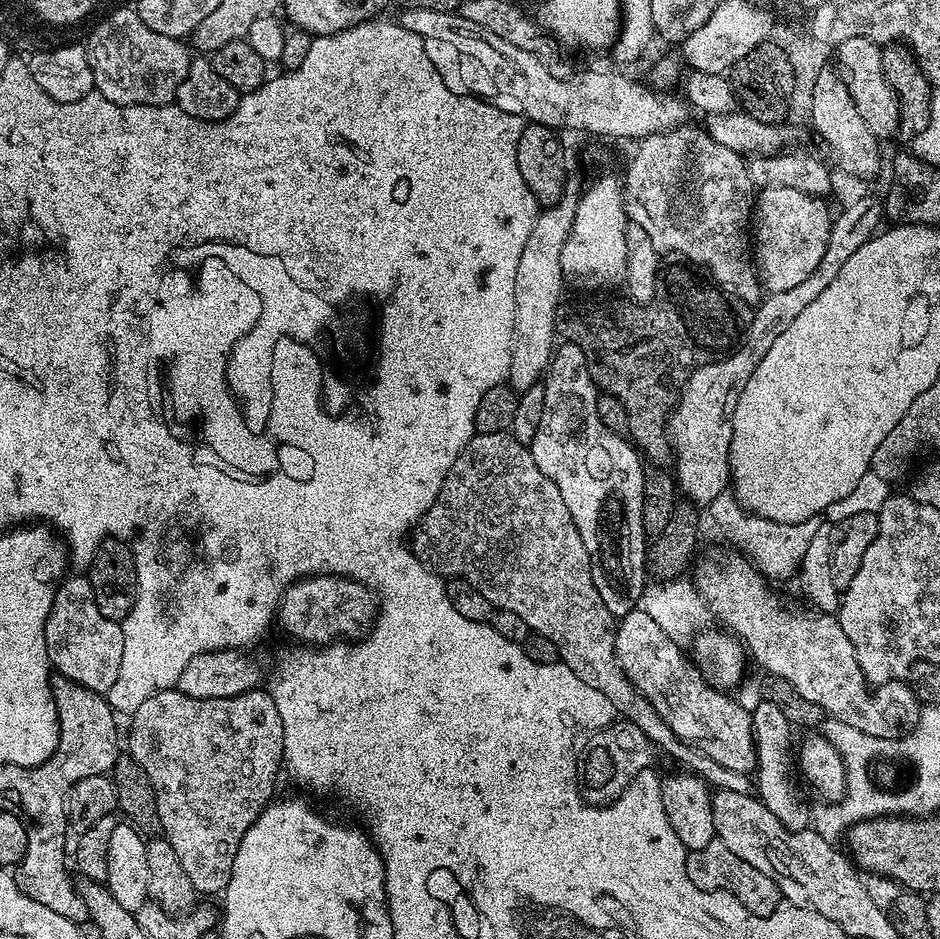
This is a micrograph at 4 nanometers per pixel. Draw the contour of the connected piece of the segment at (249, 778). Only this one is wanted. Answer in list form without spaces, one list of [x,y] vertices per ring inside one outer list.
[[[169,690],[146,698],[130,716],[132,729],[128,732],[128,744],[126,740],[127,755],[146,770],[146,778],[150,778],[156,795],[159,831],[178,854],[187,877],[200,894],[223,893],[246,830],[274,800],[272,791],[284,759],[282,718],[278,718],[278,706],[271,691],[260,691],[230,698],[190,698],[190,694]]]

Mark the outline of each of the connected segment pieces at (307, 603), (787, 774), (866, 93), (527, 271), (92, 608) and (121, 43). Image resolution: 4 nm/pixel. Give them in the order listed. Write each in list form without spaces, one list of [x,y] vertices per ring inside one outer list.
[[[305,576],[296,581],[296,583],[284,589],[284,597],[280,599],[280,607],[278,609],[278,624],[281,624],[290,635],[293,636],[293,641],[303,642],[308,646],[327,646],[337,638],[360,638],[365,635],[373,627],[374,621],[378,615],[378,604],[374,599],[374,593],[371,588],[365,584],[359,584],[357,580],[350,580],[346,576]]]
[[[762,700],[752,713],[753,741],[756,745],[758,796],[767,809],[793,832],[805,831],[812,820],[812,806],[806,802],[796,770],[792,732],[794,726],[774,702]]]
[[[846,38],[834,52],[835,63],[840,63],[838,71],[850,90],[850,98],[854,98],[854,106],[858,106],[858,114],[862,114],[862,122],[881,142],[887,141],[887,136],[895,137],[900,130],[900,100],[883,72],[883,56],[881,45],[870,38]]]
[[[566,194],[557,204],[545,207],[537,215],[534,226],[530,230],[530,238],[526,238],[526,250],[522,250],[522,258],[518,262],[518,274],[514,278],[514,342],[512,343],[512,361],[506,381],[517,394],[530,390],[530,386],[541,383],[558,344],[556,310],[562,303],[560,291],[566,288],[566,281],[562,274],[562,246],[566,246],[568,235],[572,232],[576,202],[575,195]]]
[[[87,575],[71,576],[61,580],[50,618],[46,618],[48,663],[59,675],[106,694],[110,686],[114,686],[118,670],[122,670],[124,629],[98,610],[98,602],[94,602],[94,590]]]
[[[135,7],[116,8],[92,33],[86,41],[88,64],[93,70],[95,91],[101,92],[110,102],[119,104],[170,104],[176,99],[178,86],[182,86],[182,78],[186,78],[186,70],[193,57],[188,53],[184,40],[175,40],[166,34],[158,34],[158,30],[150,30],[142,18],[138,18]]]

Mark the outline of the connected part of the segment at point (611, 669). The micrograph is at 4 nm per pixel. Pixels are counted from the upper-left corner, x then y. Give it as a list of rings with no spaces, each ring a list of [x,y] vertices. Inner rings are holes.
[[[508,432],[473,436],[462,454],[458,454],[450,474],[446,474],[446,482],[438,498],[434,498],[434,506],[426,510],[424,517],[412,529],[410,547],[412,553],[440,577],[467,580],[489,600],[493,609],[501,608],[518,614],[518,618],[522,618],[522,622],[526,622],[528,629],[535,635],[537,632],[545,636],[560,651],[559,659],[566,667],[574,670],[574,674],[578,674],[586,686],[594,686],[598,694],[606,694],[615,711],[625,721],[638,726],[661,753],[666,752],[680,763],[677,765],[703,774],[720,788],[735,792],[749,791],[749,777],[745,773],[731,772],[718,766],[694,745],[678,738],[678,734],[674,734],[674,730],[662,722],[658,710],[654,710],[648,699],[626,678],[616,657],[617,617],[606,610],[606,602],[602,602],[598,586],[594,586],[590,554],[586,554],[582,534],[578,534],[578,526],[574,526],[574,518],[570,510],[566,510],[566,502],[562,502],[558,486],[554,486],[554,482],[550,482],[550,478],[538,470],[538,462],[534,462],[529,445],[518,442]]]

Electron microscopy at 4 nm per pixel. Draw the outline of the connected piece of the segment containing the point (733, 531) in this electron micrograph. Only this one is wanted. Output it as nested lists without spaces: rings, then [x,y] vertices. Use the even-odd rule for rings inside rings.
[[[726,491],[714,498],[714,502],[706,506],[713,524],[718,528],[721,536],[732,545],[738,547],[741,553],[747,554],[756,564],[761,573],[774,578],[794,577],[799,573],[803,558],[810,546],[814,533],[818,532],[826,520],[822,514],[808,518],[800,523],[774,522],[772,519],[754,515],[741,506],[735,493]]]

